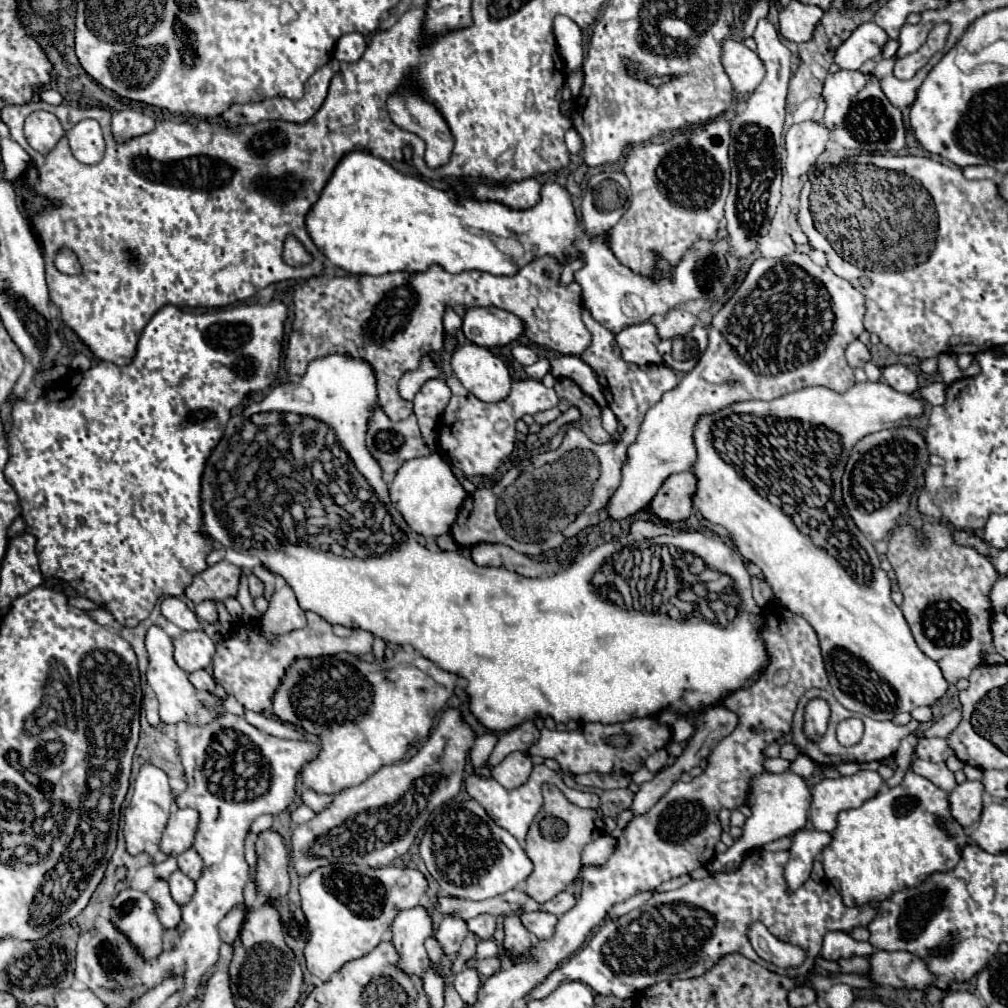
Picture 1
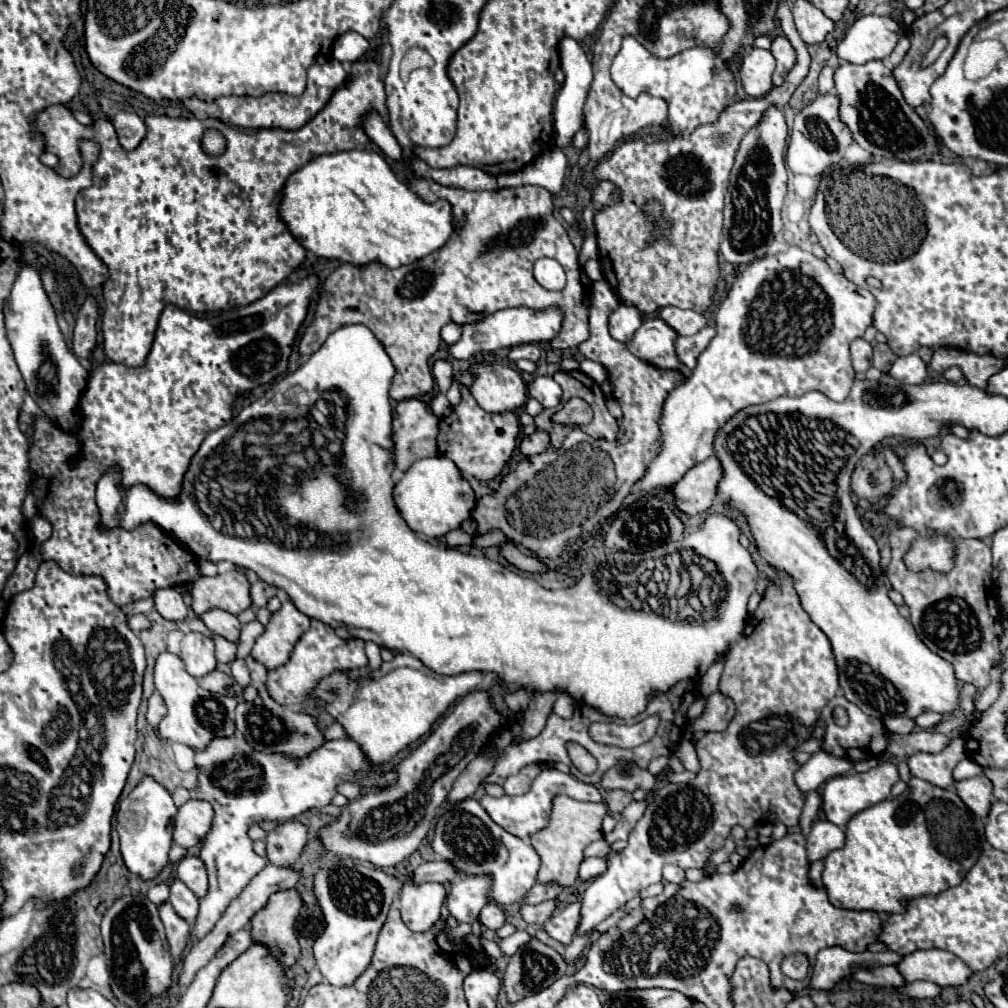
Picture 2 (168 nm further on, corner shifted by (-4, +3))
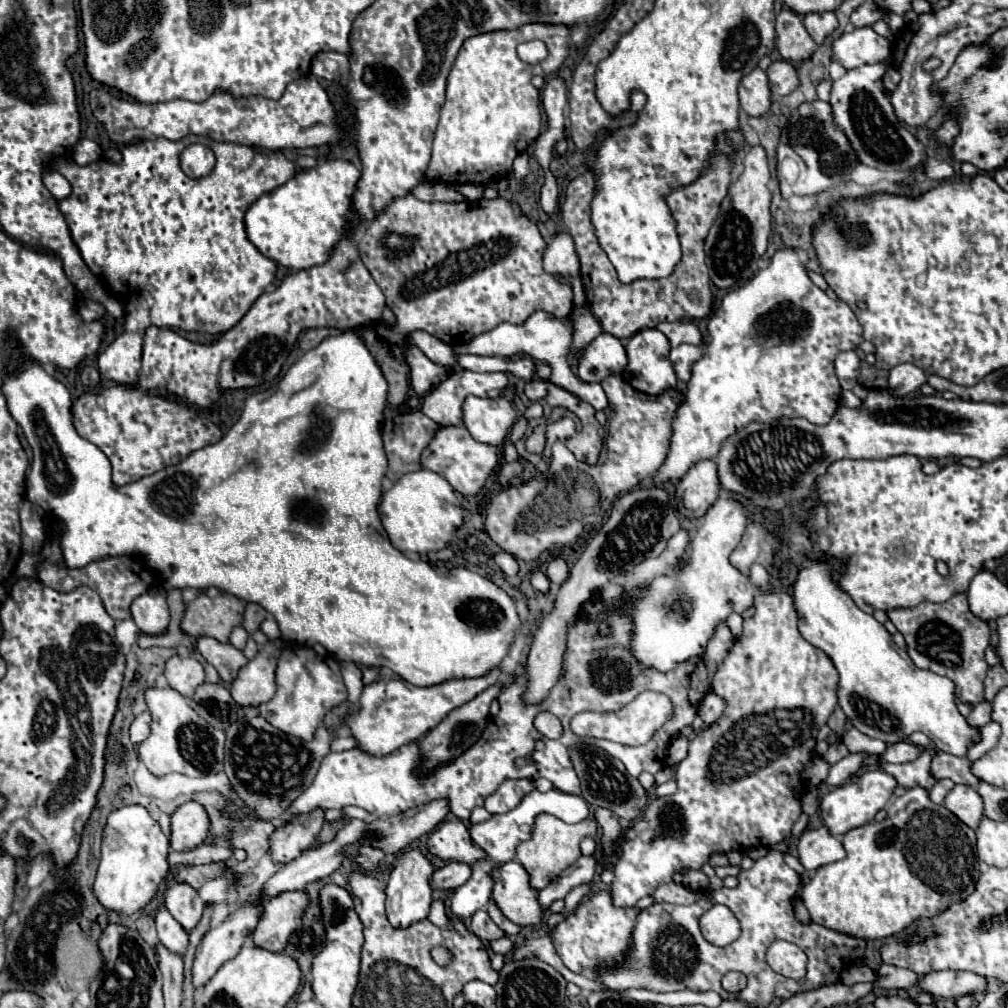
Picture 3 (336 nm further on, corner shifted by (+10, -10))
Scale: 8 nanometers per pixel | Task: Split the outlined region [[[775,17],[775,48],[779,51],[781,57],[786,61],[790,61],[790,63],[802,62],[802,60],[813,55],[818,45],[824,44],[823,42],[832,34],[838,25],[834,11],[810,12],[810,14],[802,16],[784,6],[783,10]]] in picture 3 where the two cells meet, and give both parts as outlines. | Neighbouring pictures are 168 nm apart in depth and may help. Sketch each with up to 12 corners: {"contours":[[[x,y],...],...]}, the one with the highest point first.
{"contours":[[[784,6],[775,17],[775,48],[802,62],[818,44],[802,15]],[[834,11],[810,12],[802,19],[818,45],[838,25]]]}

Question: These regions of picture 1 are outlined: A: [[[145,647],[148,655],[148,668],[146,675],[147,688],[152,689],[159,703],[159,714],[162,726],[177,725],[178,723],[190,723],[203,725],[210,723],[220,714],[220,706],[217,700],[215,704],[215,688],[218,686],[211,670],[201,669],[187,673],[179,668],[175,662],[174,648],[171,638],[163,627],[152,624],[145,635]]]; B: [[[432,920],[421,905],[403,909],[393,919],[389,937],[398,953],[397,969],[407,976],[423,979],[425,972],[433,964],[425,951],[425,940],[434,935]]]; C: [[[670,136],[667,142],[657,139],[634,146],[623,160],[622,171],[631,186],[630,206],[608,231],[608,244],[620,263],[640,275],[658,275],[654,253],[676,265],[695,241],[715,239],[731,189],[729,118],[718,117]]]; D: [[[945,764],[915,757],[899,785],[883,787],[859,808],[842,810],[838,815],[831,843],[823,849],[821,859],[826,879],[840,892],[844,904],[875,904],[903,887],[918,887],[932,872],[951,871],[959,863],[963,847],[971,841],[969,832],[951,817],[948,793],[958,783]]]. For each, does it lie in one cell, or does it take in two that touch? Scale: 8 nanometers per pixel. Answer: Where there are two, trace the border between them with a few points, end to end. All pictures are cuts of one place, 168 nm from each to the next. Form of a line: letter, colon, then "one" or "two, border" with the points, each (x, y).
A: two, border (188, 673), (188, 679), (198, 689), (214, 694)
B: one
C: one
D: two, border (910, 770), (923, 775), (948, 792)

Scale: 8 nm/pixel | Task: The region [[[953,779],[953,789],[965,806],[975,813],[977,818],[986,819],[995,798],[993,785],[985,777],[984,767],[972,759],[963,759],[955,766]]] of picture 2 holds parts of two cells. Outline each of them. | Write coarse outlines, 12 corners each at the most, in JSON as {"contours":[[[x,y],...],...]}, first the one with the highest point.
{"contours":[[[966,758],[955,766],[957,782],[981,774],[984,767]],[[985,774],[954,782],[977,818],[986,819],[995,798]]]}

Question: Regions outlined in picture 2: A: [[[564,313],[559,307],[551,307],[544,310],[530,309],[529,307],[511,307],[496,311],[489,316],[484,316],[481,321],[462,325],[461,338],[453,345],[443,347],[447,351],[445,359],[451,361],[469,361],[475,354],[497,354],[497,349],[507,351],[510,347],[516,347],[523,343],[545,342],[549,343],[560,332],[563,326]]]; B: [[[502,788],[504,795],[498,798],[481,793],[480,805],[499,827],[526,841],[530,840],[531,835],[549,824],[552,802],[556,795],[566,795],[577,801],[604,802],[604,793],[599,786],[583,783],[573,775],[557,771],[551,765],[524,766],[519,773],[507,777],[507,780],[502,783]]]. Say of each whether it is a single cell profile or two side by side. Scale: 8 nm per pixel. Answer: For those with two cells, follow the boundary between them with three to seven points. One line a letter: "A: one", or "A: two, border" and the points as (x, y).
A: one
B: two, border (543, 765), (526, 792), (517, 795), (504, 794)

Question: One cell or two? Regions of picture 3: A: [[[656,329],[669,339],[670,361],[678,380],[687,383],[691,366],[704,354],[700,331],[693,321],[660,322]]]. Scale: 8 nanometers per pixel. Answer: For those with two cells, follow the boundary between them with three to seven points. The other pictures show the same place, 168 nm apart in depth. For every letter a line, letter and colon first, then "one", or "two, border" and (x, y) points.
A: two, border (702, 346), (692, 343), (680, 343), (670, 347)

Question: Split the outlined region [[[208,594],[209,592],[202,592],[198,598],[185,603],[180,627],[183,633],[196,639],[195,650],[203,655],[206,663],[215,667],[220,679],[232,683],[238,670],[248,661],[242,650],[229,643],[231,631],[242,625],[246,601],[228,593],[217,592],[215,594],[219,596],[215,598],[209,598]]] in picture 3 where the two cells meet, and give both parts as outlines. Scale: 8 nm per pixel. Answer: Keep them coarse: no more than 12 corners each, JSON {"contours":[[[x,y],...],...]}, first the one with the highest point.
{"contours":[[[202,592],[185,603],[181,630],[229,643],[246,601]],[[211,636],[196,638],[195,650],[232,683],[248,661],[242,650]]]}

